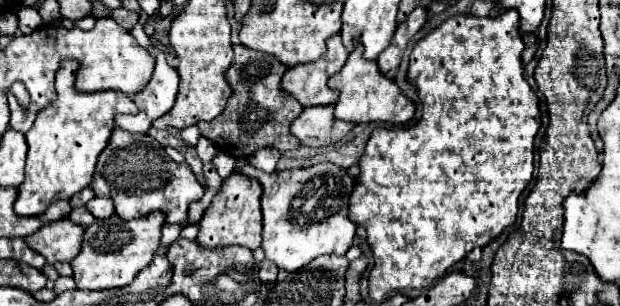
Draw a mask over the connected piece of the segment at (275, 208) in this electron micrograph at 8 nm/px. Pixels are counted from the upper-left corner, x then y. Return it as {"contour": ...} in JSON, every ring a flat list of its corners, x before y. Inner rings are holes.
{"contour":[[320,162,302,170,276,170,266,174,250,164,240,170,256,178,262,188,262,248,280,270,294,272,322,254,346,254,356,236,356,224,348,218,348,198,356,178,332,162]]}

